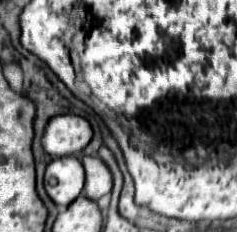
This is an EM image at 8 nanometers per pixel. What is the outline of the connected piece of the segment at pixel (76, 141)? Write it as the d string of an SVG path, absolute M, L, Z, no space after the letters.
M57 115L45 125L41 147L49 157L63 157L81 151L91 141L91 125L79 115Z

